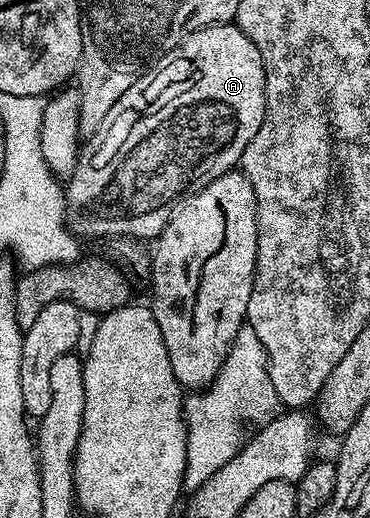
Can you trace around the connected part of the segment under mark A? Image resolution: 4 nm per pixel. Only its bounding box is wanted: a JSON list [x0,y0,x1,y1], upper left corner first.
[64,23,266,239]

